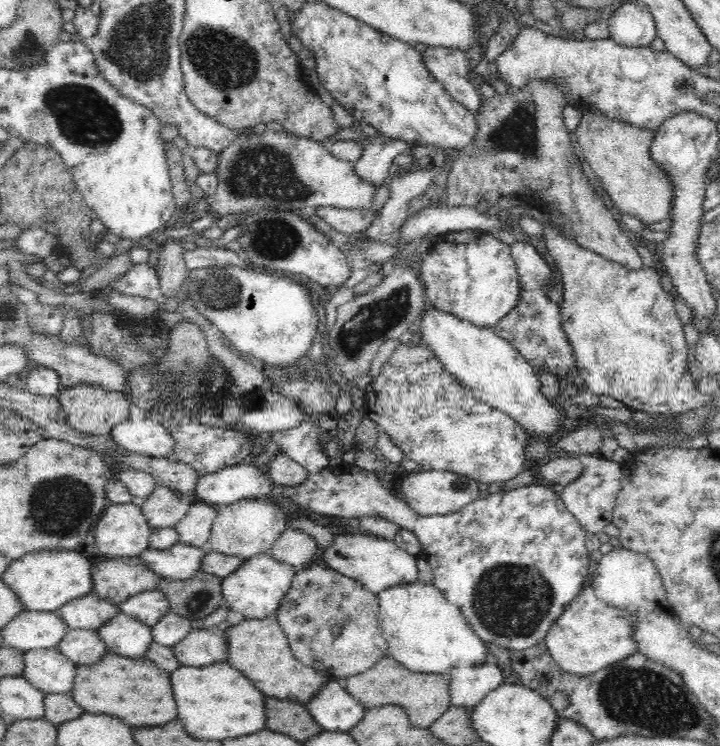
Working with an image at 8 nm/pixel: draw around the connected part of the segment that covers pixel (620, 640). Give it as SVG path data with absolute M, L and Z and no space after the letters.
M587 585L570 604L570 608L566 608L553 624L544 641L562 670L585 677L626 660L640 650L635 639L637 620L637 612L604 602L596 591Z

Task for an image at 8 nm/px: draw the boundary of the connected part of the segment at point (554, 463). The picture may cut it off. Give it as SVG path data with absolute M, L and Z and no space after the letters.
M557 454L551 461L542 465L535 474L538 479L548 480L549 485L561 484L564 487L586 472L584 464L580 463L575 455Z

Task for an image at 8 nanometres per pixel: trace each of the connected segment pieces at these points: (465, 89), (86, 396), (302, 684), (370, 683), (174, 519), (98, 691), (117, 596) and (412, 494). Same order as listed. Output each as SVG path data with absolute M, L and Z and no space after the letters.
M427 46L424 62L450 96L471 113L478 112L482 95L468 79L468 56L457 46Z
M78 385L74 388L62 389L58 396L66 411L66 420L72 428L90 434L108 434L117 424L122 424L130 418L131 401L122 391L110 391L94 385Z
M276 613L263 619L244 619L227 630L230 656L227 661L236 666L268 697L286 699L306 706L336 676L320 672L312 664L304 664L294 656L289 638Z
M386 655L366 672L345 677L342 684L356 700L365 706L366 710L386 705L400 706L408 711L410 720L414 724L420 728L429 729L451 707L449 682L450 679L441 674L412 672L394 657Z
M155 485L154 490L139 501L142 512L153 529L175 527L193 503L188 493L164 485Z
M109 652L99 663L77 665L72 695L92 714L118 716L134 726L160 726L178 716L170 680L170 674L146 656L129 659Z
M114 556L96 559L93 579L92 592L121 605L141 592L158 590L163 576L139 556Z
M447 471L413 472L403 480L402 492L405 501L412 510L426 516L450 514L459 511L463 506L474 502L480 494L479 481L462 474Z

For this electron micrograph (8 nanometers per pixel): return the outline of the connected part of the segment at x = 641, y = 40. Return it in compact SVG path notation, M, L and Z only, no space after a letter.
M625 1L609 18L611 38L627 47L648 48L657 37L657 26L642 3Z

